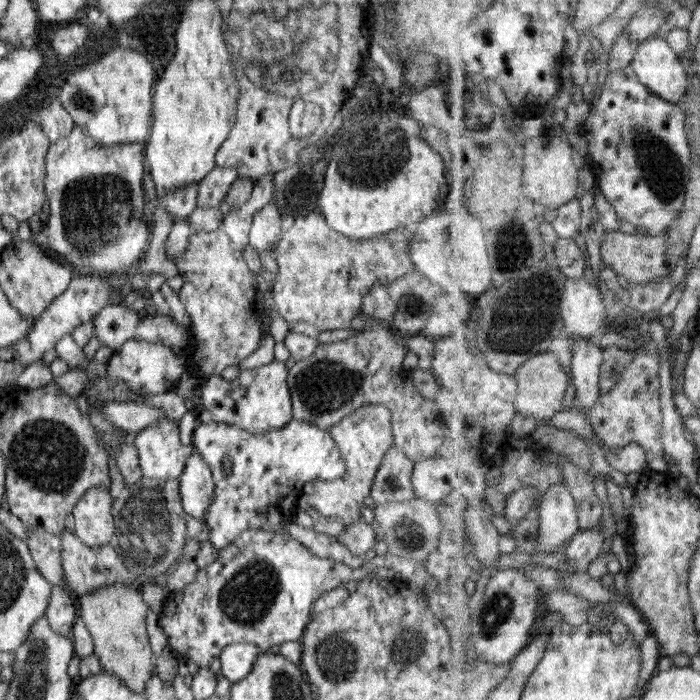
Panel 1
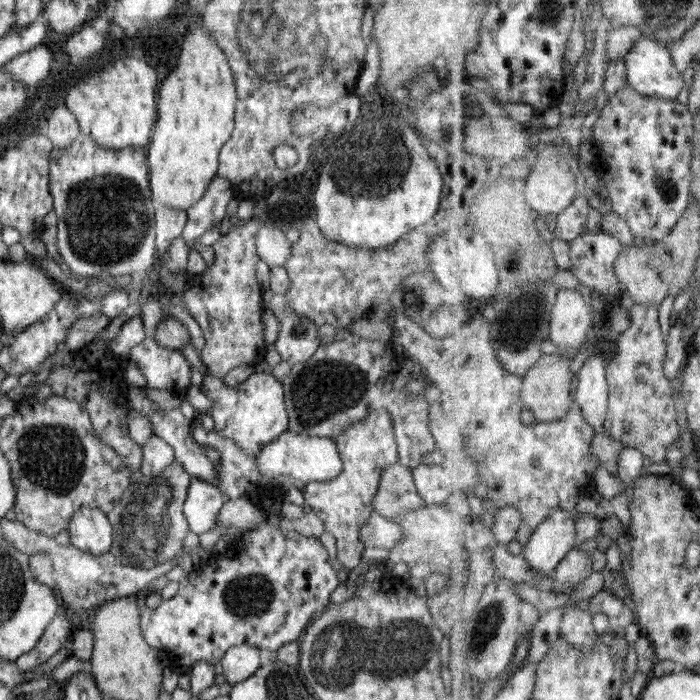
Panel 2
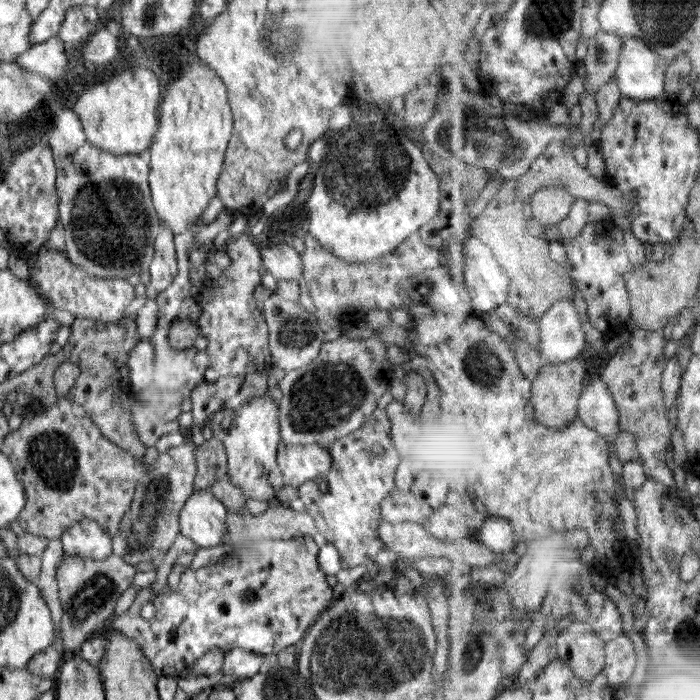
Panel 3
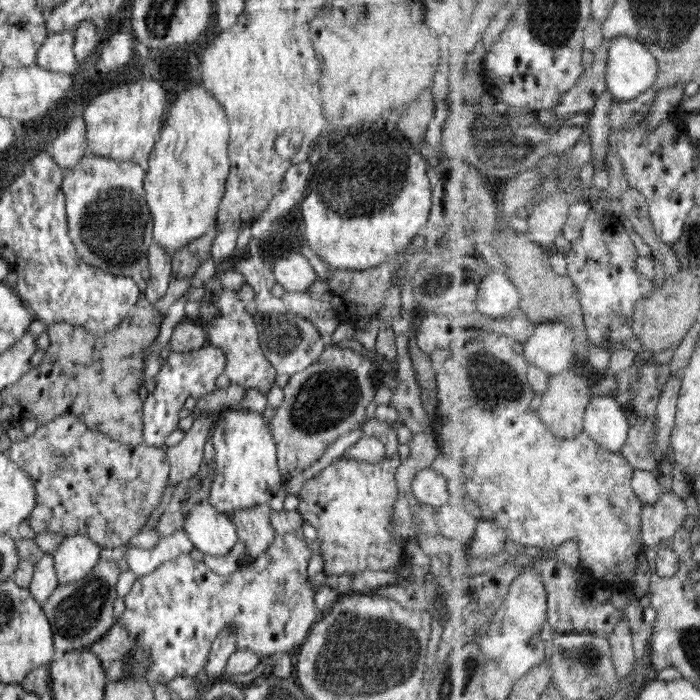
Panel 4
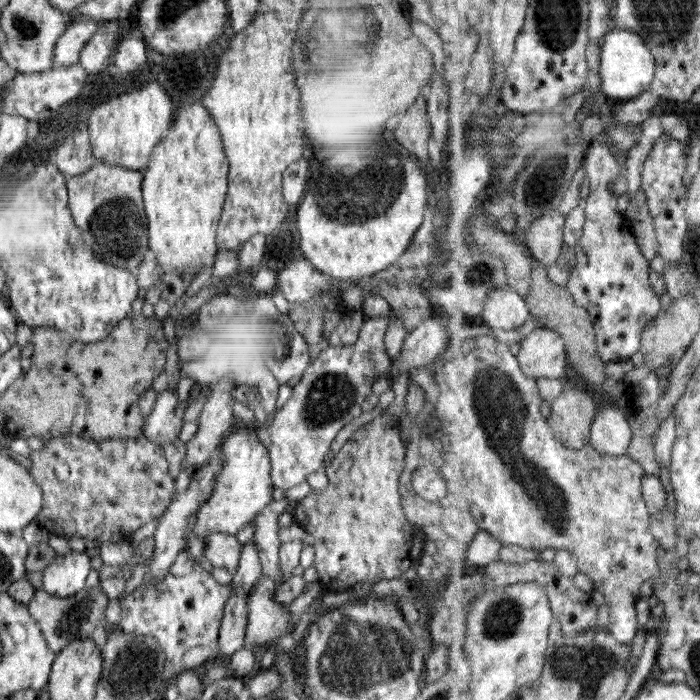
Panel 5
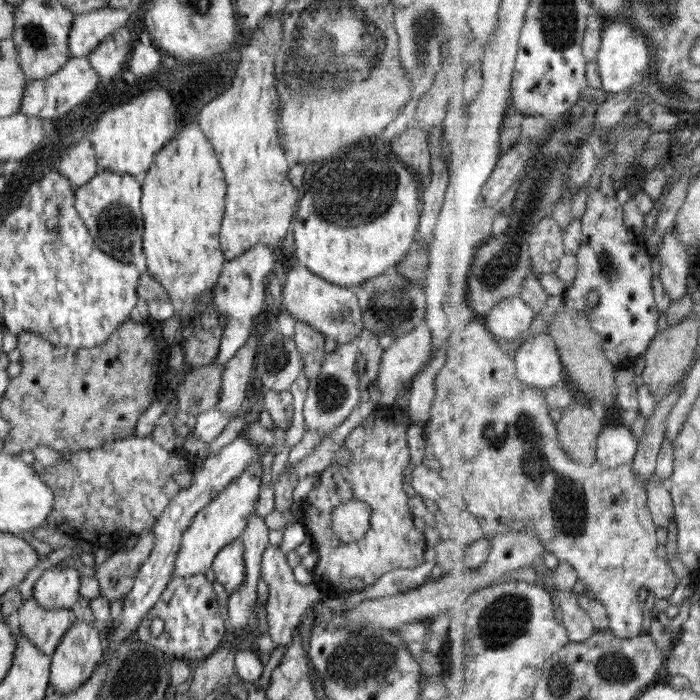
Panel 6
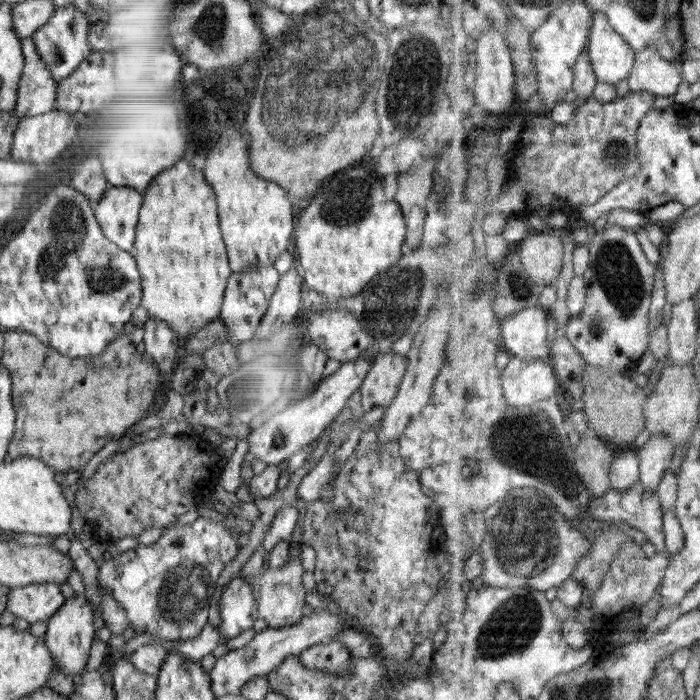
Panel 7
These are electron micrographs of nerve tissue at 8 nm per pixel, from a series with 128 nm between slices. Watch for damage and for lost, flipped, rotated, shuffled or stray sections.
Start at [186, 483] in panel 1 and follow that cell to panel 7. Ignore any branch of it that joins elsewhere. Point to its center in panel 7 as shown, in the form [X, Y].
[238, 610]

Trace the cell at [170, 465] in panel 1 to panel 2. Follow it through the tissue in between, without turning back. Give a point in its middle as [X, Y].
[158, 455]

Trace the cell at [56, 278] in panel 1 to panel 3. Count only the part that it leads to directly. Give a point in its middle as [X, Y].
[14, 305]

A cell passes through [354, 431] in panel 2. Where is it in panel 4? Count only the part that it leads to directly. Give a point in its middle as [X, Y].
[351, 504]

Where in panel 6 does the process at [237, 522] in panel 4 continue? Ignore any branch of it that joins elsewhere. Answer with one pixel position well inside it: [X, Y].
[288, 601]

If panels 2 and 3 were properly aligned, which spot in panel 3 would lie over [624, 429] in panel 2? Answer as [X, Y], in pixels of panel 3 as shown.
[624, 429]

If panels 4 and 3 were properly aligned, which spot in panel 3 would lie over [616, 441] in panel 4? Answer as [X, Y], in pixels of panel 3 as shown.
[616, 441]

